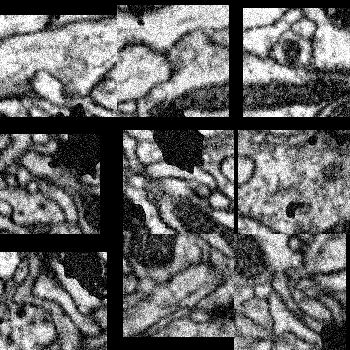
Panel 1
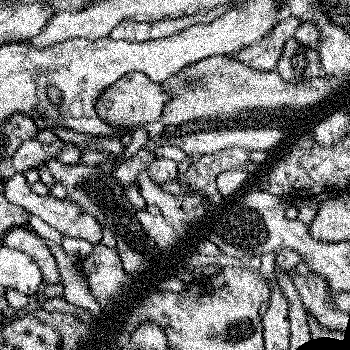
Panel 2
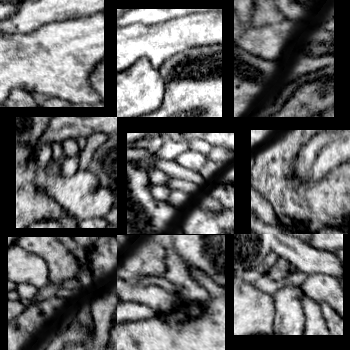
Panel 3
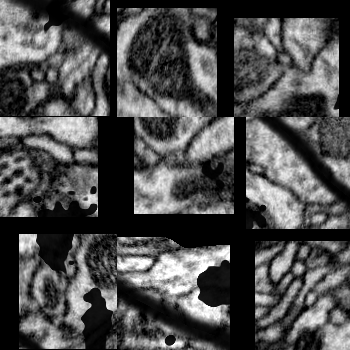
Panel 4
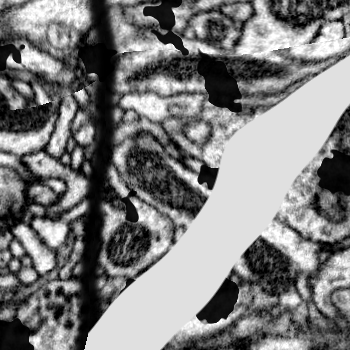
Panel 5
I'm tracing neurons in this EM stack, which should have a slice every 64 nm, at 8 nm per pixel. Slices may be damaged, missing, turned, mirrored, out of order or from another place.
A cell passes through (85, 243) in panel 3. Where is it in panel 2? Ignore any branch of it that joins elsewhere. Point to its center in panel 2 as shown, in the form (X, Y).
(76, 248)

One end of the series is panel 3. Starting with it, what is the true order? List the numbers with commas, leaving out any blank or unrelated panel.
3, 2, 1, 5, 4

